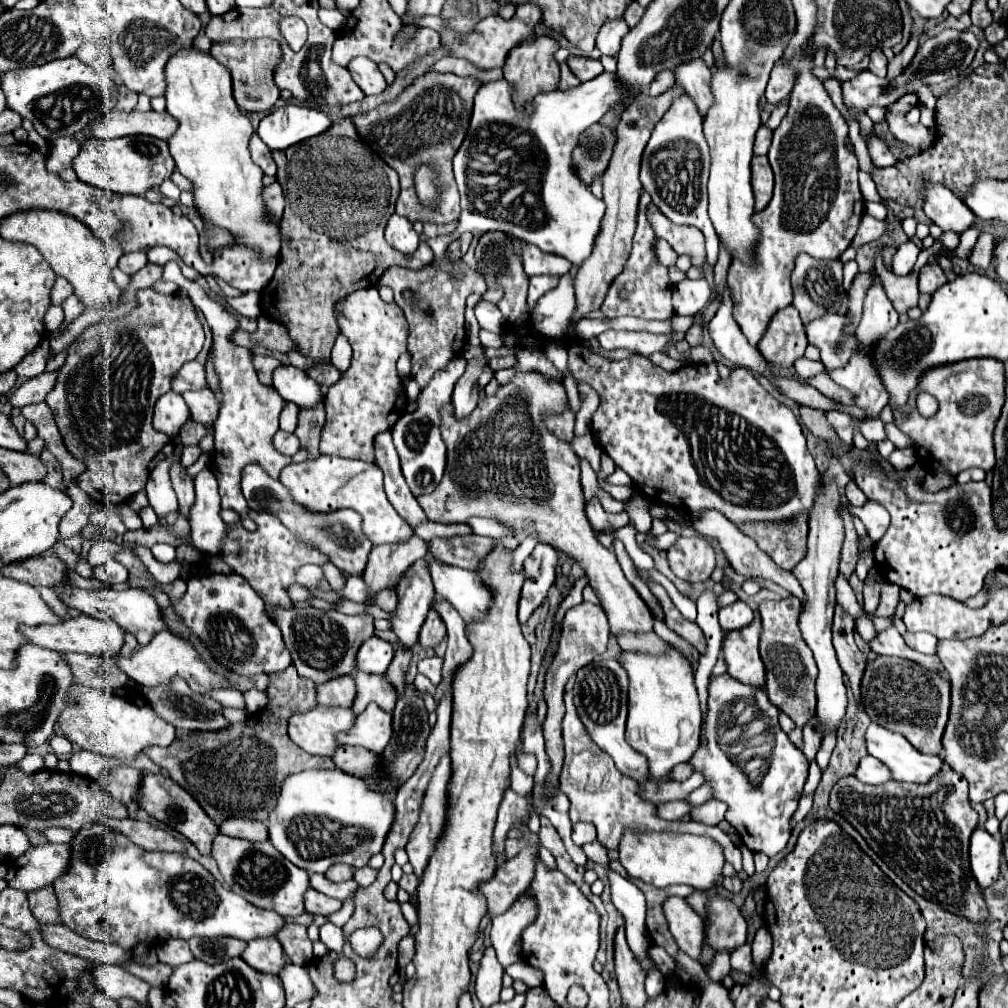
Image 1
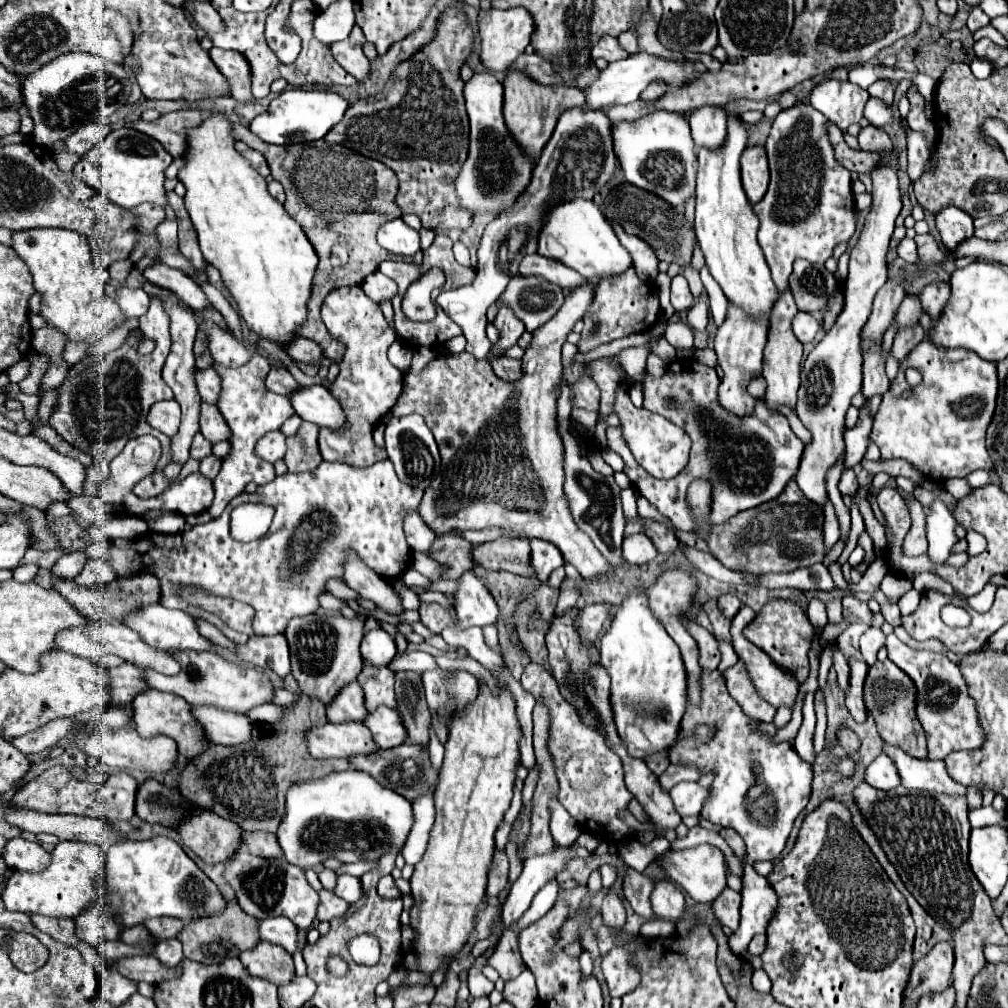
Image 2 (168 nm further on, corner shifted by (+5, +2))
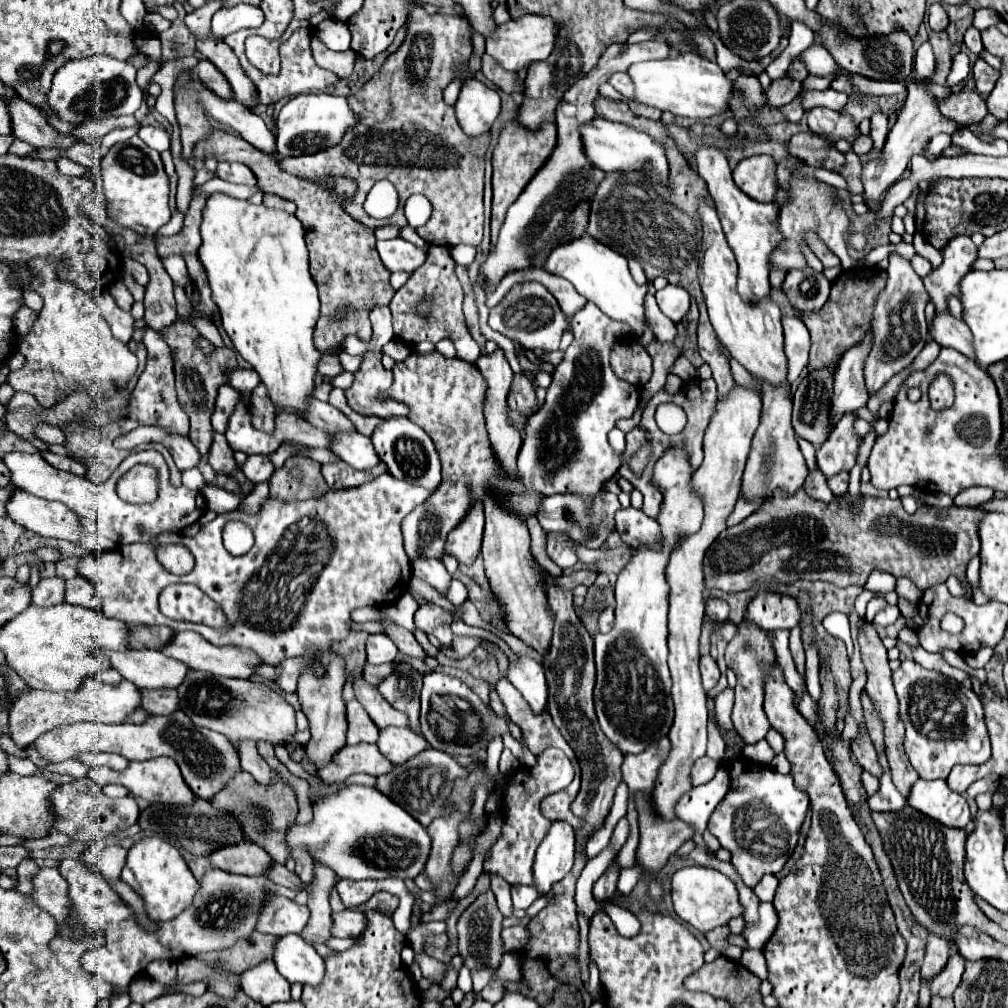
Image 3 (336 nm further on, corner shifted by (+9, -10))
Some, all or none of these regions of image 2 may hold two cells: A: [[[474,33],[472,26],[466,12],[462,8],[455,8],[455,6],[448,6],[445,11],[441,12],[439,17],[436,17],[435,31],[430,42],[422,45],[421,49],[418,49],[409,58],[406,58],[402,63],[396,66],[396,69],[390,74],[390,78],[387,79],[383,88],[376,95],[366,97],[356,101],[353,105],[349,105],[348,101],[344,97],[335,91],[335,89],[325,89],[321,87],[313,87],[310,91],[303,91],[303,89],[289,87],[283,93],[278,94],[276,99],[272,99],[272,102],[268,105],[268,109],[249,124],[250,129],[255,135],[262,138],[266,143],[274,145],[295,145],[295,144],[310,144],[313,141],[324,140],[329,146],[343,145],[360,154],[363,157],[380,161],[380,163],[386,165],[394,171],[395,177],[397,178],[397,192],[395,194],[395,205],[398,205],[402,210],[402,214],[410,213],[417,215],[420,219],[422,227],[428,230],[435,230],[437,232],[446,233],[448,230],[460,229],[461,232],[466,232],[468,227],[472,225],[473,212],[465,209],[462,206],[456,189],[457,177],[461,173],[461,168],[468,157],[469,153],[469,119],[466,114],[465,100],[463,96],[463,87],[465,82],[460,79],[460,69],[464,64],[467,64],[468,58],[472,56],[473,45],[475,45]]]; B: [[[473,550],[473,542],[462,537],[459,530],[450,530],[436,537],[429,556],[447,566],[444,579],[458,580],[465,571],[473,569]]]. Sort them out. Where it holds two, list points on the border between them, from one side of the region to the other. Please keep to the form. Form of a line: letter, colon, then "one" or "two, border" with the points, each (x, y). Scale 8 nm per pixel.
A: two, border (349, 105), (345, 109), (342, 118), (323, 139)
B: one

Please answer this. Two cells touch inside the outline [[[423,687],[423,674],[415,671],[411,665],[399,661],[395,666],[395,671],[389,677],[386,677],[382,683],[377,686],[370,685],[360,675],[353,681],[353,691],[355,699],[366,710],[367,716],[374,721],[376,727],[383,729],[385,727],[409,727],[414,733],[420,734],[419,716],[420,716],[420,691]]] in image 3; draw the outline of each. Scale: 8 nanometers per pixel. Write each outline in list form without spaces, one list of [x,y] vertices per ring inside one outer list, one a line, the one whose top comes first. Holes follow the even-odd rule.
[[[399,661],[395,671],[377,685],[382,697],[397,711],[408,716],[409,728],[420,734],[420,691],[423,687],[423,674],[411,665]]]
[[[360,675],[353,681],[353,691],[355,699],[366,710],[367,716],[374,721],[376,727],[383,729],[385,727],[409,727],[408,716],[401,711],[397,711],[382,697],[377,686],[370,685]]]

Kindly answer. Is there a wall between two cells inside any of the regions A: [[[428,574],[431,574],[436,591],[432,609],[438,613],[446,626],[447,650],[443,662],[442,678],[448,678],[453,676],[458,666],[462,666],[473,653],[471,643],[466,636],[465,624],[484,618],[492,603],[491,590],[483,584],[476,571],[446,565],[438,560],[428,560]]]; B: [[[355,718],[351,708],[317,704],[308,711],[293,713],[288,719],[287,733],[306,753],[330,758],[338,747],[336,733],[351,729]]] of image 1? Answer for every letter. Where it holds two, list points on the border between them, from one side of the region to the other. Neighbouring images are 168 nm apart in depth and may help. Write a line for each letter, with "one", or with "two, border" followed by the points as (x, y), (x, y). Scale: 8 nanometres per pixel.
A: two, border (436, 596), (443, 596), (466, 621)
B: one

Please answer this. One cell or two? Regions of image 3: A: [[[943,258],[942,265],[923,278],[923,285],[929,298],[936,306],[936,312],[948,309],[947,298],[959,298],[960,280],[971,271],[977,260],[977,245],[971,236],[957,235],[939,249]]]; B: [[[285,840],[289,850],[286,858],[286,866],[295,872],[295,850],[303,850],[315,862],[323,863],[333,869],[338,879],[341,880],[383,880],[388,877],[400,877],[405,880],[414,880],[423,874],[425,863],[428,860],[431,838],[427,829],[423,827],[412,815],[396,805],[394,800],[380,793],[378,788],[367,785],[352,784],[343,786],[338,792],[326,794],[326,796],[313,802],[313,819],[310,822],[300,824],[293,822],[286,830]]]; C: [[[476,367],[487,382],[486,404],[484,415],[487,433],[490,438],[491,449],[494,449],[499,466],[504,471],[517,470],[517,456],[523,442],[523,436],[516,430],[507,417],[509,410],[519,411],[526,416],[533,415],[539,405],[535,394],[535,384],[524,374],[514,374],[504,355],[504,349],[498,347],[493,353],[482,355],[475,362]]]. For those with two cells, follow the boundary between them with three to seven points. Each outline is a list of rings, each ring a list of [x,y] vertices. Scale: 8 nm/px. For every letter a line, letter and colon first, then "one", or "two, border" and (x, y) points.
A: one
B: one
C: two, border (515, 374), (512, 377), (506, 395), (506, 404), (509, 409)

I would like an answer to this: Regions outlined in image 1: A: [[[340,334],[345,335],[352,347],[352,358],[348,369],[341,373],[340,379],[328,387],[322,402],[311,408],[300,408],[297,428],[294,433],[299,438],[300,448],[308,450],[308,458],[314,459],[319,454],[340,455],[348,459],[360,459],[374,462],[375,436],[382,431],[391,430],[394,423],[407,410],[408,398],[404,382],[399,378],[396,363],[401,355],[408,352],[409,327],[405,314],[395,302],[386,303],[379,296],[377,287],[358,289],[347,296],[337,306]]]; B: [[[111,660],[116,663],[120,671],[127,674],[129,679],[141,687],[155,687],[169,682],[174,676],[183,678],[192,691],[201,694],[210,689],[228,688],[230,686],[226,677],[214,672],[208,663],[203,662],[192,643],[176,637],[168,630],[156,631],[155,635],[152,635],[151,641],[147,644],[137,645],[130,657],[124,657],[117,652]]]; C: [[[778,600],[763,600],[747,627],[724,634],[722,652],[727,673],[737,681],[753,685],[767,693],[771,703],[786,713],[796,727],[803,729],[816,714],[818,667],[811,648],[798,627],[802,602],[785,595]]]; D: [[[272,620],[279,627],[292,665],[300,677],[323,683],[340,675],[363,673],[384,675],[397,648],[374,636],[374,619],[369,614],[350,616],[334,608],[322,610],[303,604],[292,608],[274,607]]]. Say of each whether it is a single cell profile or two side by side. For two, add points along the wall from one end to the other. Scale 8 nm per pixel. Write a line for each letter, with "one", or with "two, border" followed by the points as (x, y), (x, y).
A: two, border (322, 402), (325, 420), (319, 434), (320, 453)
B: one
C: two, border (757, 612), (761, 623), (757, 648), (764, 670), (762, 688)
D: two, border (374, 636), (367, 638), (358, 647), (354, 661), (356, 670)

